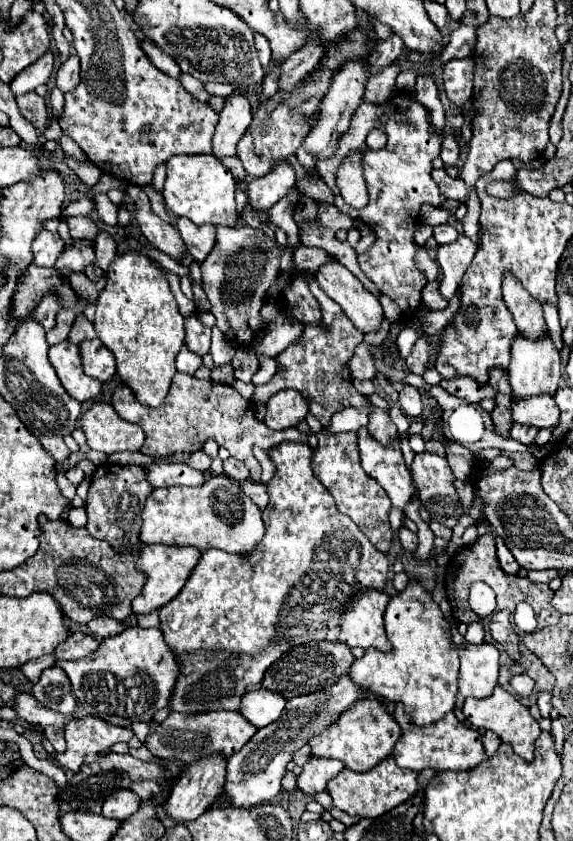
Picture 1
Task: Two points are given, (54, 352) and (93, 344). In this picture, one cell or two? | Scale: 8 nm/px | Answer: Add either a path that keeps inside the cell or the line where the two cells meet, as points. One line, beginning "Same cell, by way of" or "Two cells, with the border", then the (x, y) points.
Two cells, with the border (78, 344), (85, 373), (104, 383)

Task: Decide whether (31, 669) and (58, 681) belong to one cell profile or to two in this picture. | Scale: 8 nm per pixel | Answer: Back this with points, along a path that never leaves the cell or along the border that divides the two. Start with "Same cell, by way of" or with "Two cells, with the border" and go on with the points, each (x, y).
Two cells, with the border (30, 685), (38, 683), (41, 673), (43, 673), (45, 669), (48, 669), (49, 667), (55, 665)

